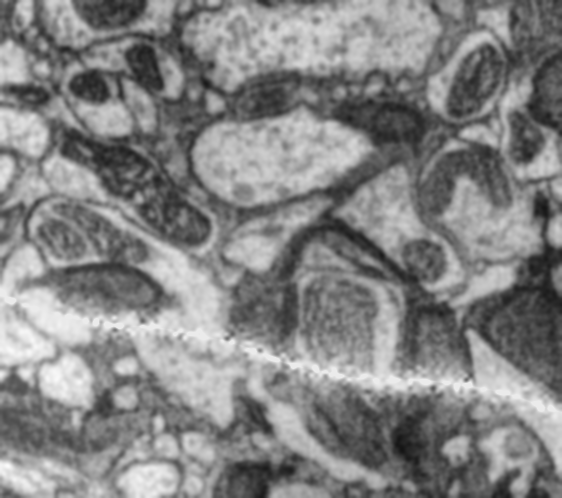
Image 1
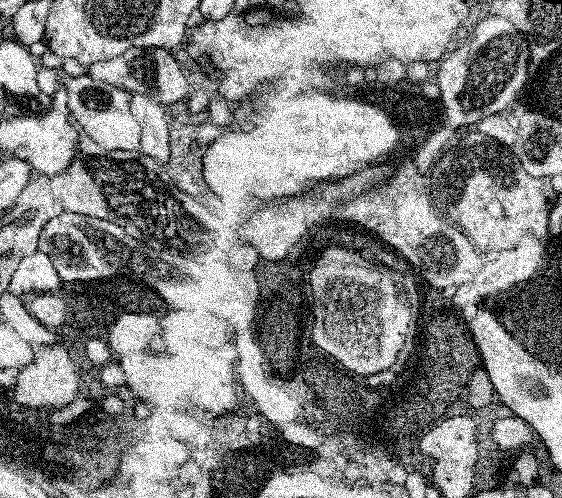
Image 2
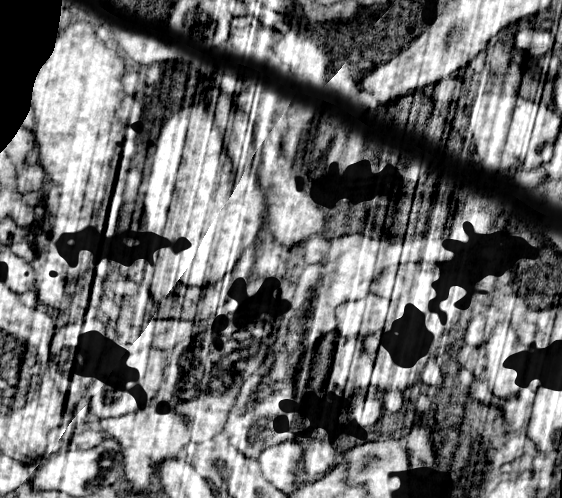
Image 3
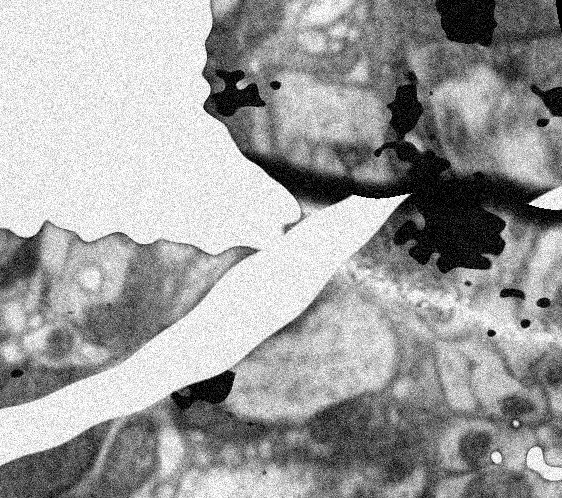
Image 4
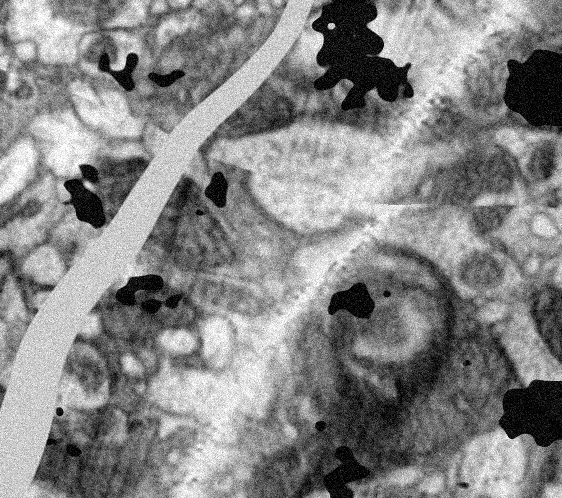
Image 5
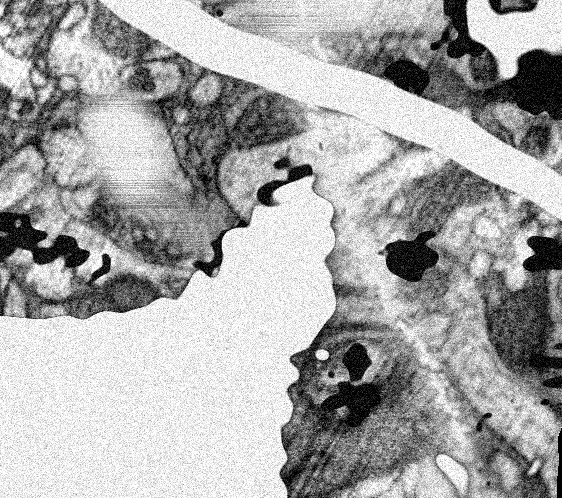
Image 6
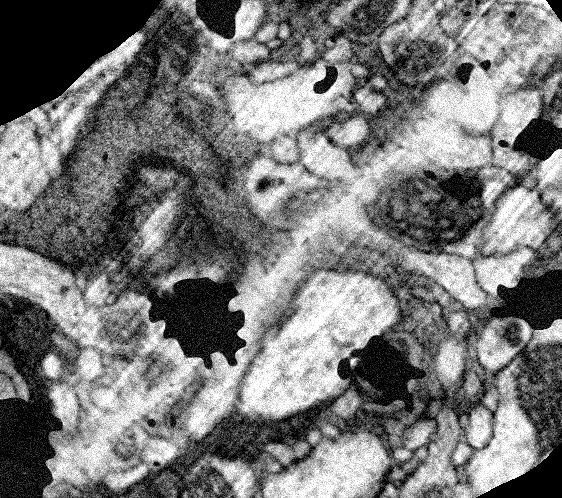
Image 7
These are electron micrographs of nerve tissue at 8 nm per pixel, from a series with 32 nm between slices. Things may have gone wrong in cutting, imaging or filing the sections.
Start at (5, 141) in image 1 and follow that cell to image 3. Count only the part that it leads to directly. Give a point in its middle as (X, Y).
(156, 431)

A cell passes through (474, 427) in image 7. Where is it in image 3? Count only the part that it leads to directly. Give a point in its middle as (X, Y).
(19, 274)

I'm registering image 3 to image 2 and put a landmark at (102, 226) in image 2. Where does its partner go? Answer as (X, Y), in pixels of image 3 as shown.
(242, 393)

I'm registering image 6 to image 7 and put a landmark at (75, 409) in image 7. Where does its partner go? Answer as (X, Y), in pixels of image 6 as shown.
(519, 233)

